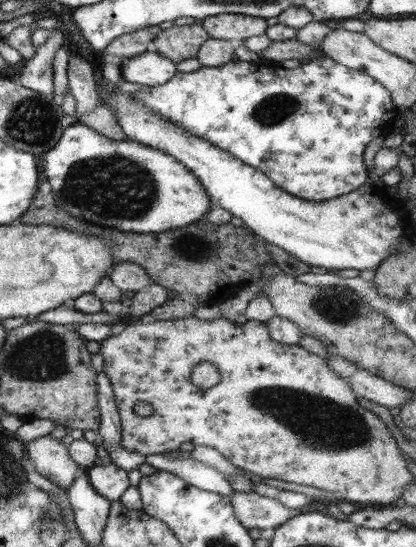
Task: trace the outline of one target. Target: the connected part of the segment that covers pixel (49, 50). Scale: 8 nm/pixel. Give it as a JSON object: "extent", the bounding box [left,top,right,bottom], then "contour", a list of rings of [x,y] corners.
{"extent":[20,26,64,97],"contour":[[[57,26],[50,37],[36,48],[36,55],[21,63],[20,85],[53,97],[53,61],[63,45],[64,33]]]}

